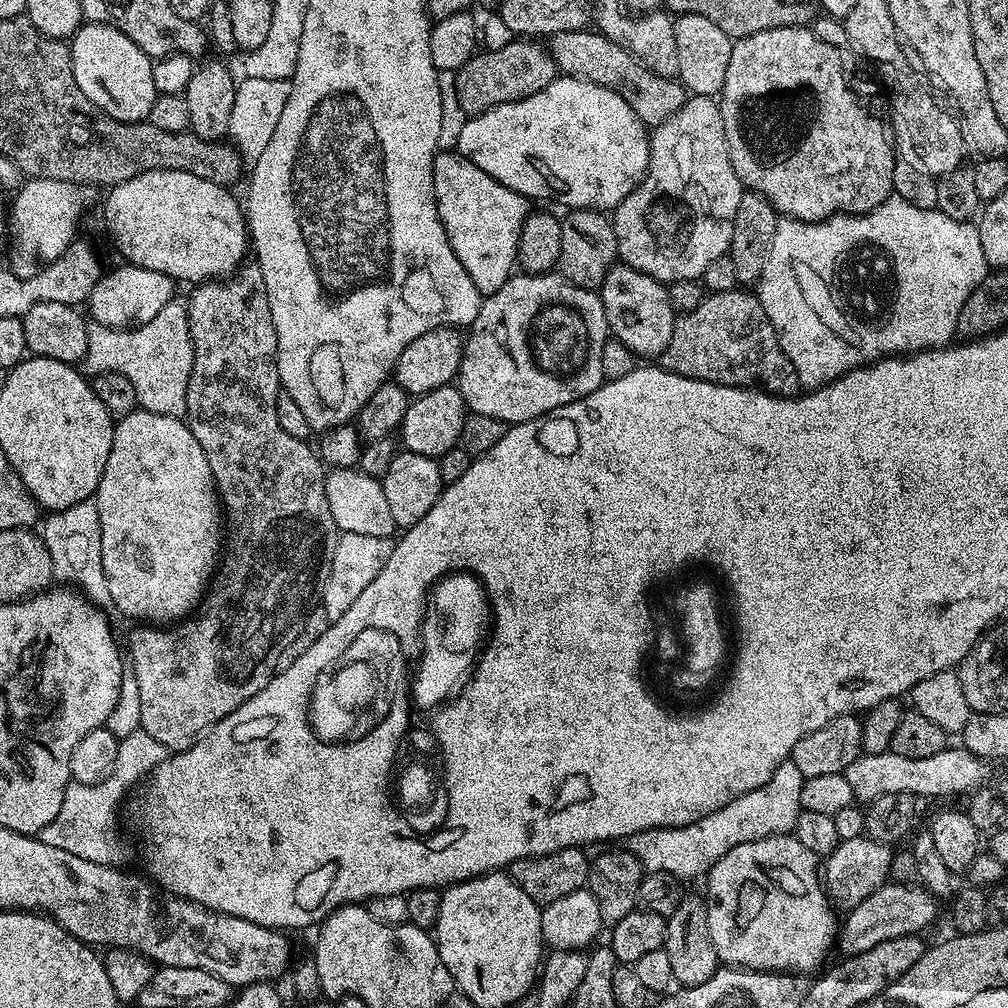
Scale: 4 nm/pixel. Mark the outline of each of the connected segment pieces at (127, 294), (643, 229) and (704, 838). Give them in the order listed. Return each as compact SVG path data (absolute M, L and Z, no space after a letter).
M121 263L121 268L116 268L113 272L108 271L101 275L100 281L94 286L94 290L89 294L86 307L92 311L91 319L95 323L106 326L107 328L141 328L143 324L149 324L162 306L166 306L177 295L177 281L164 273L158 273L157 270L143 269L142 266L132 263Z
M689 95L685 99L684 105L666 122L657 124L651 129L648 149L650 150L648 173L641 178L638 187L618 205L610 216L616 239L616 255L623 263L634 266L634 270L642 270L642 274L650 274L650 278L661 280L666 286L683 280L700 280L706 266L710 266L710 262L714 262L714 258L725 255L731 249L732 235L734 234L734 214L738 214L738 202L742 202L742 194L746 191L734 170L734 162L730 162L730 150L726 142L726 126L722 126L719 103L711 96Z
M790 758L786 759L778 770L774 770L774 778L770 778L766 786L750 790L750 794L742 794L742 798L734 798L734 802L722 806L722 810L714 810L714 814L698 818L698 822L677 828L655 828L629 836L626 847L640 860L640 867L645 873L665 872L682 882L689 882L695 876L703 877L716 865L718 858L722 858L722 854L730 854L734 846L791 833L802 810L800 799L804 782L798 766L794 766Z

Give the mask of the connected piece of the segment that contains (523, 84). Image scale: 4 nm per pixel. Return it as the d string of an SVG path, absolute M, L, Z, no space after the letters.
M512 38L509 44L493 52L477 51L461 68L457 68L457 98L466 116L477 116L494 106L530 98L538 94L538 90L550 86L550 82L558 78L556 59L545 45L543 48L540 44L543 43L536 38Z

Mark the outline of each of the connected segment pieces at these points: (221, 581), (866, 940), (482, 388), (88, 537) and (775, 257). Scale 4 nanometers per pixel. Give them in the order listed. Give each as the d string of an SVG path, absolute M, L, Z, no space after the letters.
M255 262L245 263L236 271L223 279L197 283L191 290L192 297L187 297L188 321L190 322L190 342L194 350L194 362L190 370L190 382L186 386L186 410L184 416L189 430L198 438L198 446L202 446L202 454L206 454L206 462L210 462L210 474L216 483L219 503L222 505L222 520L226 525L226 543L222 548L222 559L218 571L210 581L210 587L204 593L199 608L191 616L173 623L171 626L136 626L128 636L126 654L130 659L130 675L138 682L138 695L142 702L142 722L140 727L150 734L150 738L158 738L169 753L181 752L196 743L208 729L213 728L226 714L234 714L242 702L250 702L256 694L272 681L278 665L283 661L286 646L298 638L298 630L302 630L304 620L310 609L317 603L322 581L328 575L328 567L334 554L338 529L334 522L334 514L330 514L330 502L326 502L326 468L311 443L290 438L286 430L278 422L278 394L280 375L276 365L278 354L278 334L274 330L274 318L270 314L270 302L266 298L266 282L262 278L262 270Z
M885 882L881 888L874 890L870 898L858 902L858 906L843 917L838 928L838 948L844 956L862 954L862 950L870 950L870 946L878 946L878 942L886 942L886 938L899 936L915 936L923 933L936 920L938 901L923 886L915 883L898 884Z
M556 270L542 274L513 274L509 276L507 282L499 290L485 295L481 299L480 310L478 318L474 318L474 322L466 332L464 357L460 363L460 375L458 377L458 387L468 412L490 414L490 418L498 418L506 426L525 424L527 420L544 416L547 412L553 412L562 406L574 403L576 400L586 398L586 394L598 390L600 385L605 383L604 371L602 370L602 350L604 343L610 338L610 333L606 322L606 310L602 306L599 295L593 289L583 288L570 282Z
M95 499L66 506L66 510L53 512L47 518L48 521L43 521L42 535L46 550L50 550L55 579L68 586L78 586L79 591L97 608L111 609L110 586L106 586L106 570L102 566L102 530Z
M893 194L886 202L882 202L869 212L841 214L818 222L777 219L774 242L770 246L758 281L758 295L762 302L762 310L766 310L766 318L770 318L770 326L774 326L778 334L782 350L786 350L786 358L790 358L790 362L794 362L794 370L798 370L801 389L811 390L825 388L827 384L842 378L850 370L865 368L875 360L887 360L889 356L902 356L913 352L924 352L928 348L943 348L951 345L957 335L958 314L962 314L962 306L966 306L966 298L974 294L976 287L988 277L989 271L986 254L982 254L980 229L975 223L950 218L942 214L937 207L910 206L910 202Z

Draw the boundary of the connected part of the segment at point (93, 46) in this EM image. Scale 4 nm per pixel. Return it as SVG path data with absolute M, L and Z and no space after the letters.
M81 23L80 29L70 37L70 47L74 82L78 82L78 90L82 90L94 106L127 124L147 121L150 106L154 106L158 95L152 73L153 57L109 24Z

